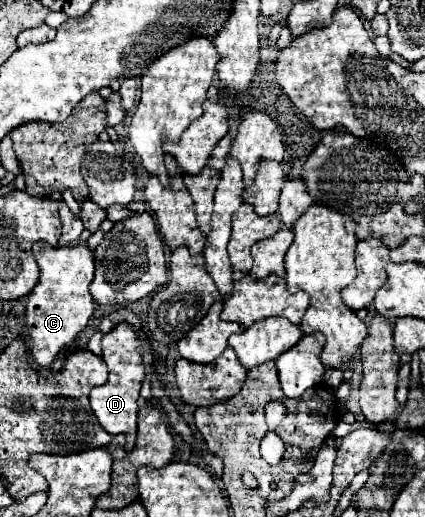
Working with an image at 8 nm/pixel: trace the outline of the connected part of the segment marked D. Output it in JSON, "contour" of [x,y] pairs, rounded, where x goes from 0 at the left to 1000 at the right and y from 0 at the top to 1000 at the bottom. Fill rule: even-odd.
{"contour":[[[278,625],[259,644],[240,656],[240,694],[254,706],[254,737],[235,749],[221,749],[212,756],[212,783],[221,803],[231,807],[235,822],[259,838],[278,841],[292,838],[296,849],[296,872],[315,868],[320,853],[320,807],[325,807],[325,768],[329,749],[339,741],[339,706],[334,691],[320,671],[320,644],[306,625]]]}

